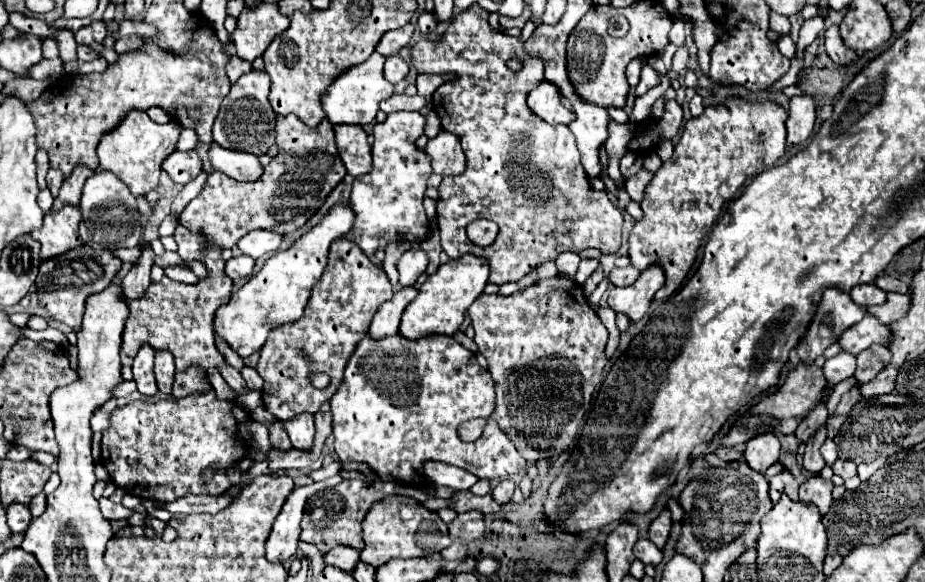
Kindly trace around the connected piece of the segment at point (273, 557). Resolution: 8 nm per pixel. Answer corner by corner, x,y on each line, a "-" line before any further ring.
340,474
324,481
296,488
288,496
286,504
282,506
282,512
278,514
272,532
266,540
266,560
270,562
286,562
296,554
296,542
300,536
300,520
304,516
304,504
306,498
324,489
333,488
343,480

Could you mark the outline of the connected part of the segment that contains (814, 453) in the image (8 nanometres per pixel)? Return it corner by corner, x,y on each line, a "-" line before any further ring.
822,426
818,430
818,434
814,438
810,438
810,442
806,444
806,452
802,456
802,468
808,470
810,474
820,474
820,470
826,466
826,462
820,456
820,446
826,440
826,426

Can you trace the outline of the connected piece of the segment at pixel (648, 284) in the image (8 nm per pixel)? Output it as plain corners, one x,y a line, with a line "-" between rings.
650,266
646,268
640,278
626,288
612,288
608,292
608,306
614,312
622,312
628,316
630,322
638,322
646,316
654,294
664,286
664,272
662,268

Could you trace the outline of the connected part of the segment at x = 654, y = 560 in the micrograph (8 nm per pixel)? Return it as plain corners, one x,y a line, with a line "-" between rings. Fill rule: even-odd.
640,538
640,540
636,542
636,546
634,546
634,556
636,556
642,564
658,566
658,564
662,562
662,552
660,552
660,548
658,548
654,542
646,540
646,538

